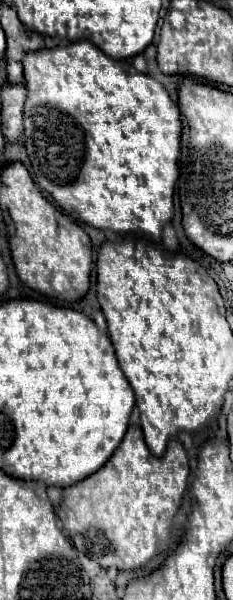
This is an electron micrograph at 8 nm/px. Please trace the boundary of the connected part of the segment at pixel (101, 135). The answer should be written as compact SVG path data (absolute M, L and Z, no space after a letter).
M77 40L67 46L57 48L41 48L37 52L27 52L23 58L23 74L27 84L27 100L23 108L23 126L25 126L25 148L31 160L31 170L35 174L37 184L53 196L53 200L61 206L63 212L67 212L71 218L85 222L93 228L101 230L113 230L117 234L127 232L139 232L147 234L153 240L161 238L161 228L173 218L173 186L177 180L177 156L179 156L179 136L181 136L181 120L179 120L179 108L169 98L165 86L151 78L149 74L137 72L131 62L127 60L115 60L105 56L93 42Z

